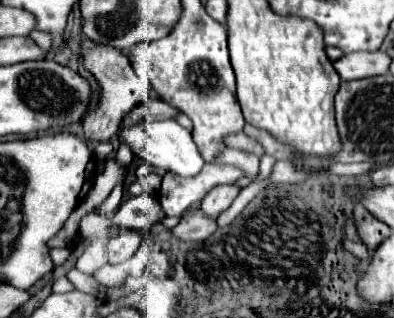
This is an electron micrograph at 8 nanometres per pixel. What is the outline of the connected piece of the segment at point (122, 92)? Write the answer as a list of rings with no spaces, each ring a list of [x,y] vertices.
[[[86,40],[82,44],[82,48],[84,48],[84,66],[98,78],[100,88],[102,88],[100,106],[96,110],[88,112],[84,122],[82,122],[82,126],[84,126],[84,140],[86,142],[106,142],[106,140],[110,140],[112,136],[118,134],[122,118],[134,106],[142,104],[148,98],[150,86],[146,82],[138,80],[138,76],[134,74],[132,66],[128,62],[128,56],[122,54],[120,50],[110,48],[110,46],[100,46],[100,44],[94,44],[90,40]]]

